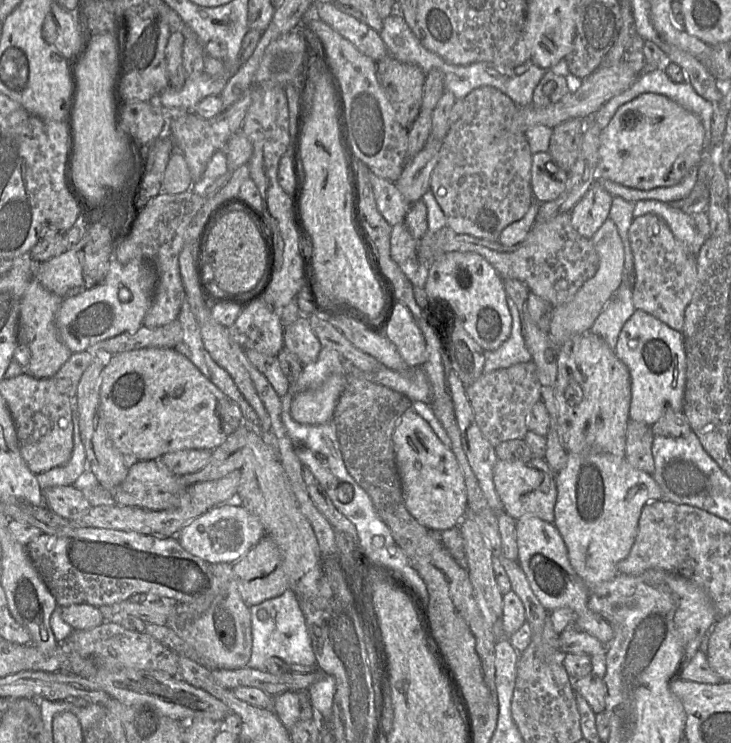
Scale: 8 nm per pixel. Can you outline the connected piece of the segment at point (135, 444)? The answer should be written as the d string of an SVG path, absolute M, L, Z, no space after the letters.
M143 348L113 355L112 359L102 372L100 401L107 433L114 446L125 456L125 463L128 468L132 467L138 461L160 459L167 453L189 449L214 450L223 444L229 435L223 430L221 419L217 413L217 404L225 397L227 396L210 380L208 380L187 357L173 348Z

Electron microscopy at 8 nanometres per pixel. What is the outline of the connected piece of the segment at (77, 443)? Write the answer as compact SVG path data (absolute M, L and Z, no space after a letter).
M76 397L71 399L73 422L73 452L69 462L63 467L53 468L36 475L42 491L56 486L71 486L87 469L85 447L81 439Z

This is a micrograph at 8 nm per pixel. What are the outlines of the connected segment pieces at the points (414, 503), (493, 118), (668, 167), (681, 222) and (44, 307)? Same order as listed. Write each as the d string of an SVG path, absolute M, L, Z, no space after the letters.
M412 407L398 421L392 441L405 505L410 514L431 530L443 531L459 525L466 516L467 490L461 467L451 448L441 442L429 423Z
M482 86L463 99L463 113L444 137L430 179L430 190L446 216L447 226L455 233L497 242L504 228L526 214L535 201L531 186L533 154L526 131L520 107L500 90Z
M643 93L622 105L601 131L596 179L608 179L639 190L671 187L678 184L690 170L699 166L704 149L705 129L694 113L664 95Z
M643 200L635 203L633 219L646 214L654 214L661 217L673 235L685 249L696 256L707 237L697 229L694 217L686 214L680 208L674 208L657 200Z
M32 279L21 298L17 340L31 352L29 364L24 371L34 378L52 378L72 354L61 341L56 328L56 315L62 300L63 298L48 291L35 279Z

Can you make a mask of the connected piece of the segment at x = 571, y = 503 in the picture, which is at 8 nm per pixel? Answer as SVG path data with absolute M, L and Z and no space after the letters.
M568 453L568 460L565 467L559 473L556 474L556 484L557 484L557 500L555 504L554 525L560 532L565 542L571 566L578 574L578 576L583 580L583 582L586 584L590 591L597 585L609 581L619 574L617 569L618 563L627 557L635 542L638 530L639 517L641 515L642 508L649 502L662 500L663 499L662 491L651 475L631 466L627 462L625 457L618 457L607 453L580 453L580 454Z

